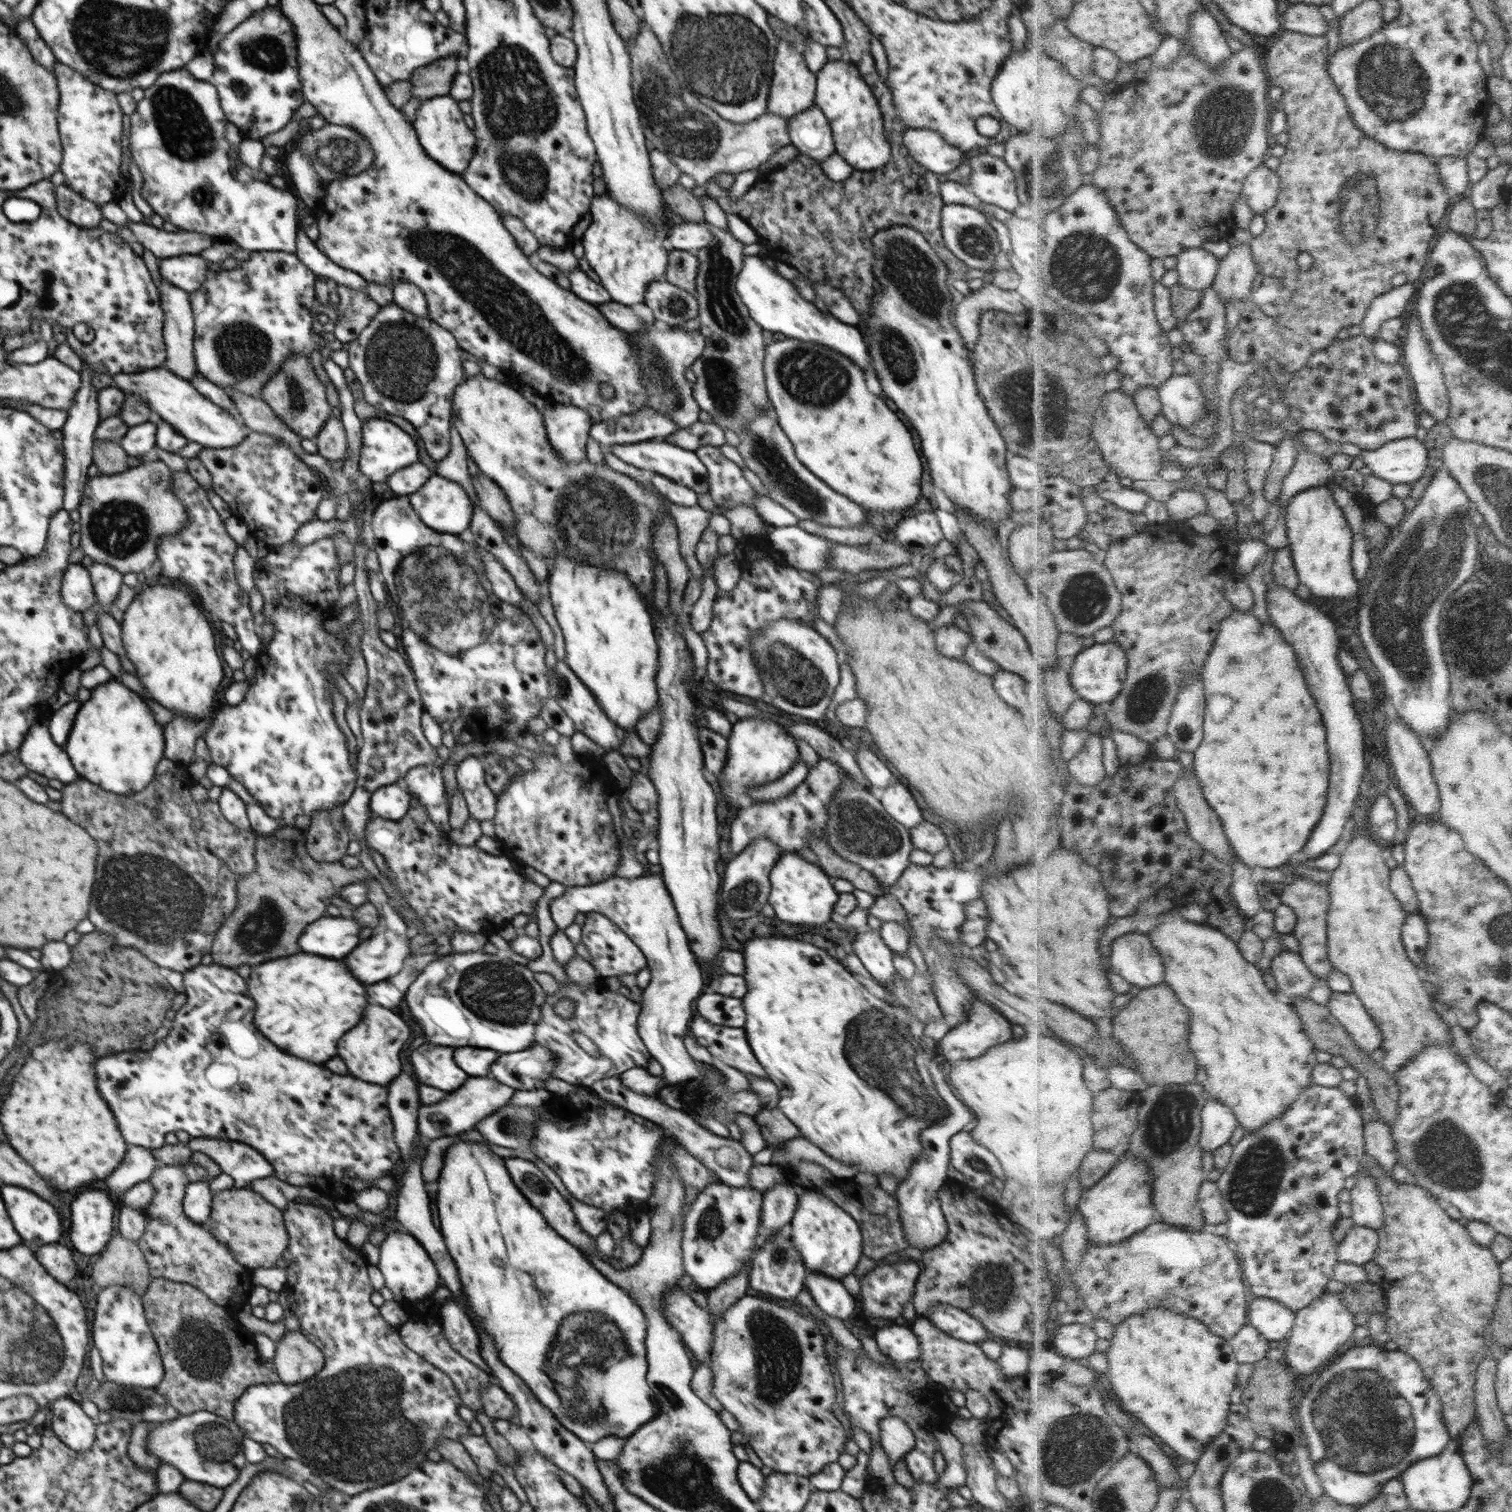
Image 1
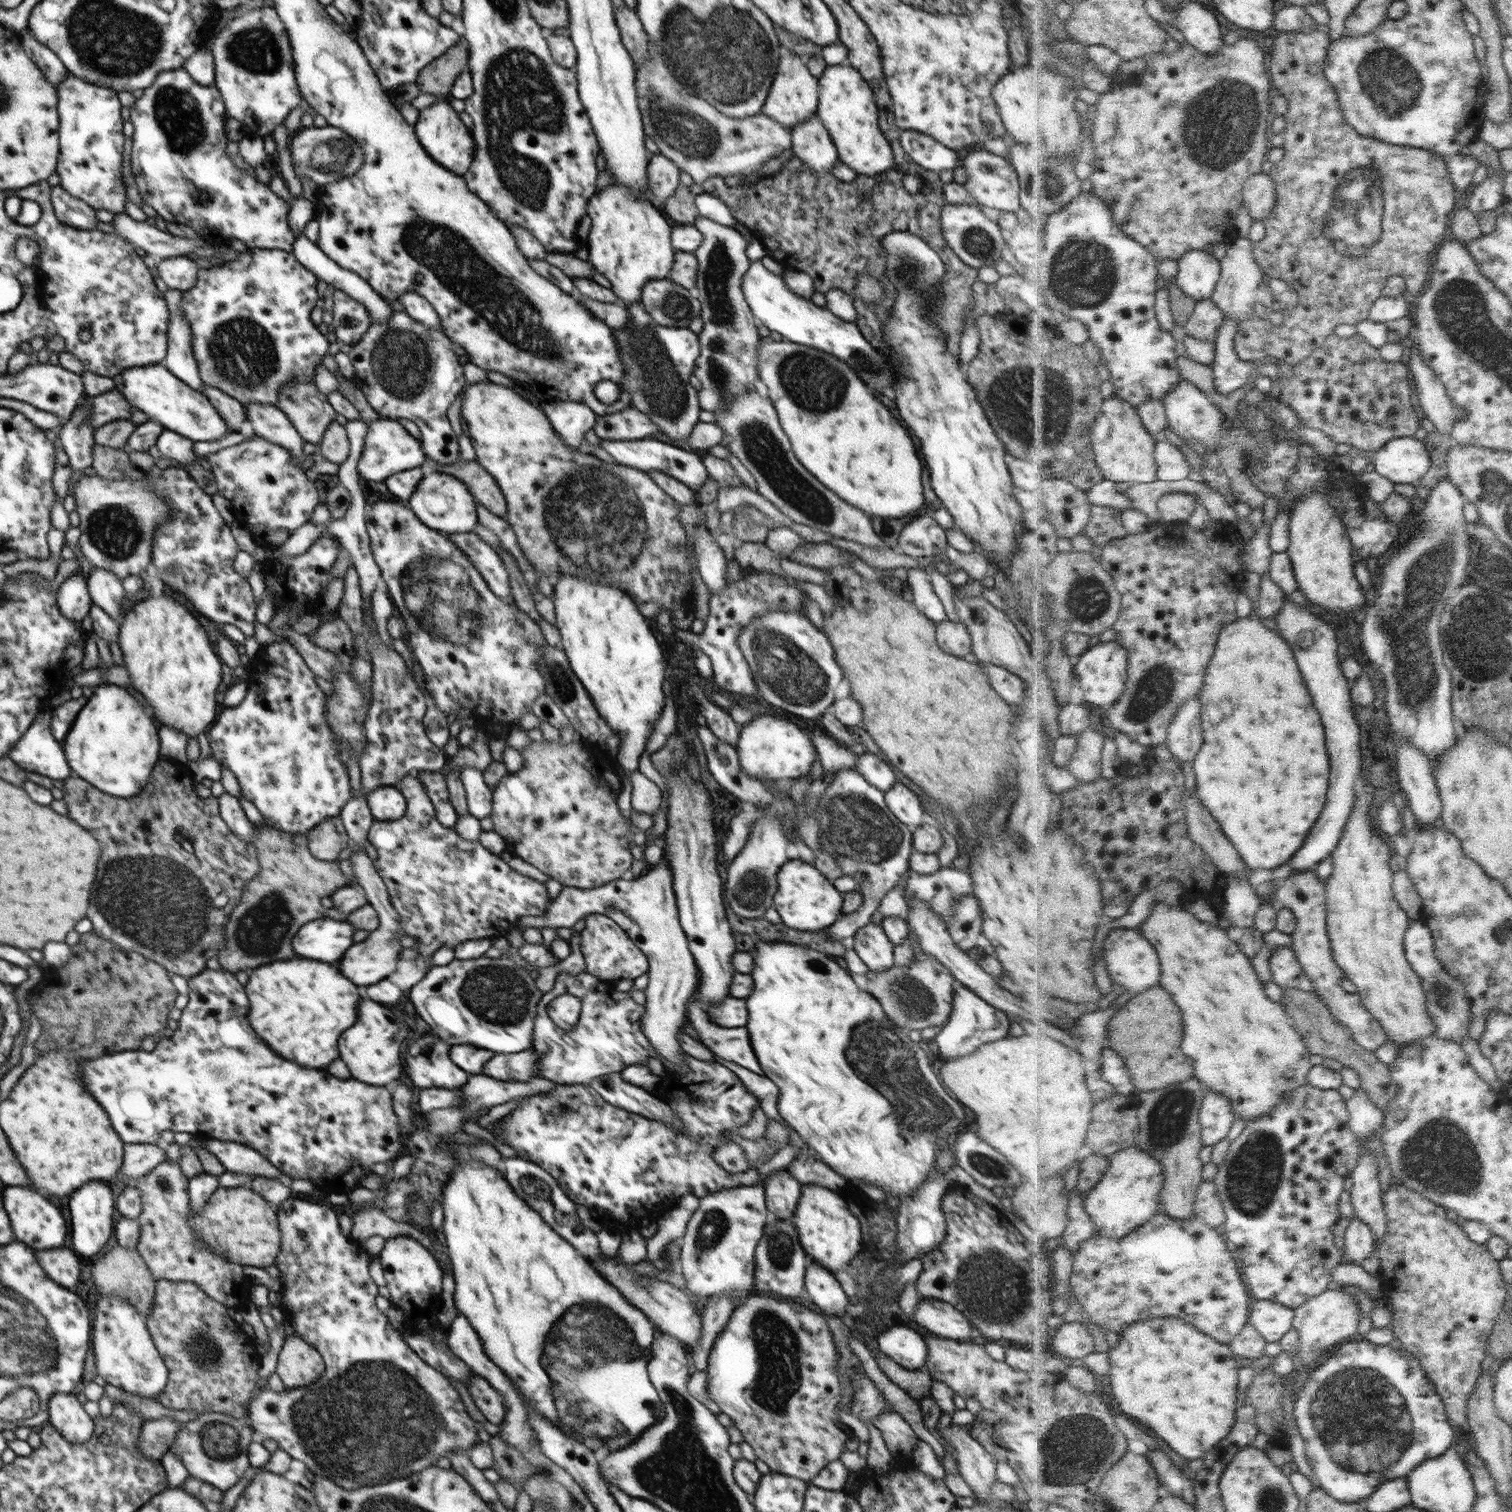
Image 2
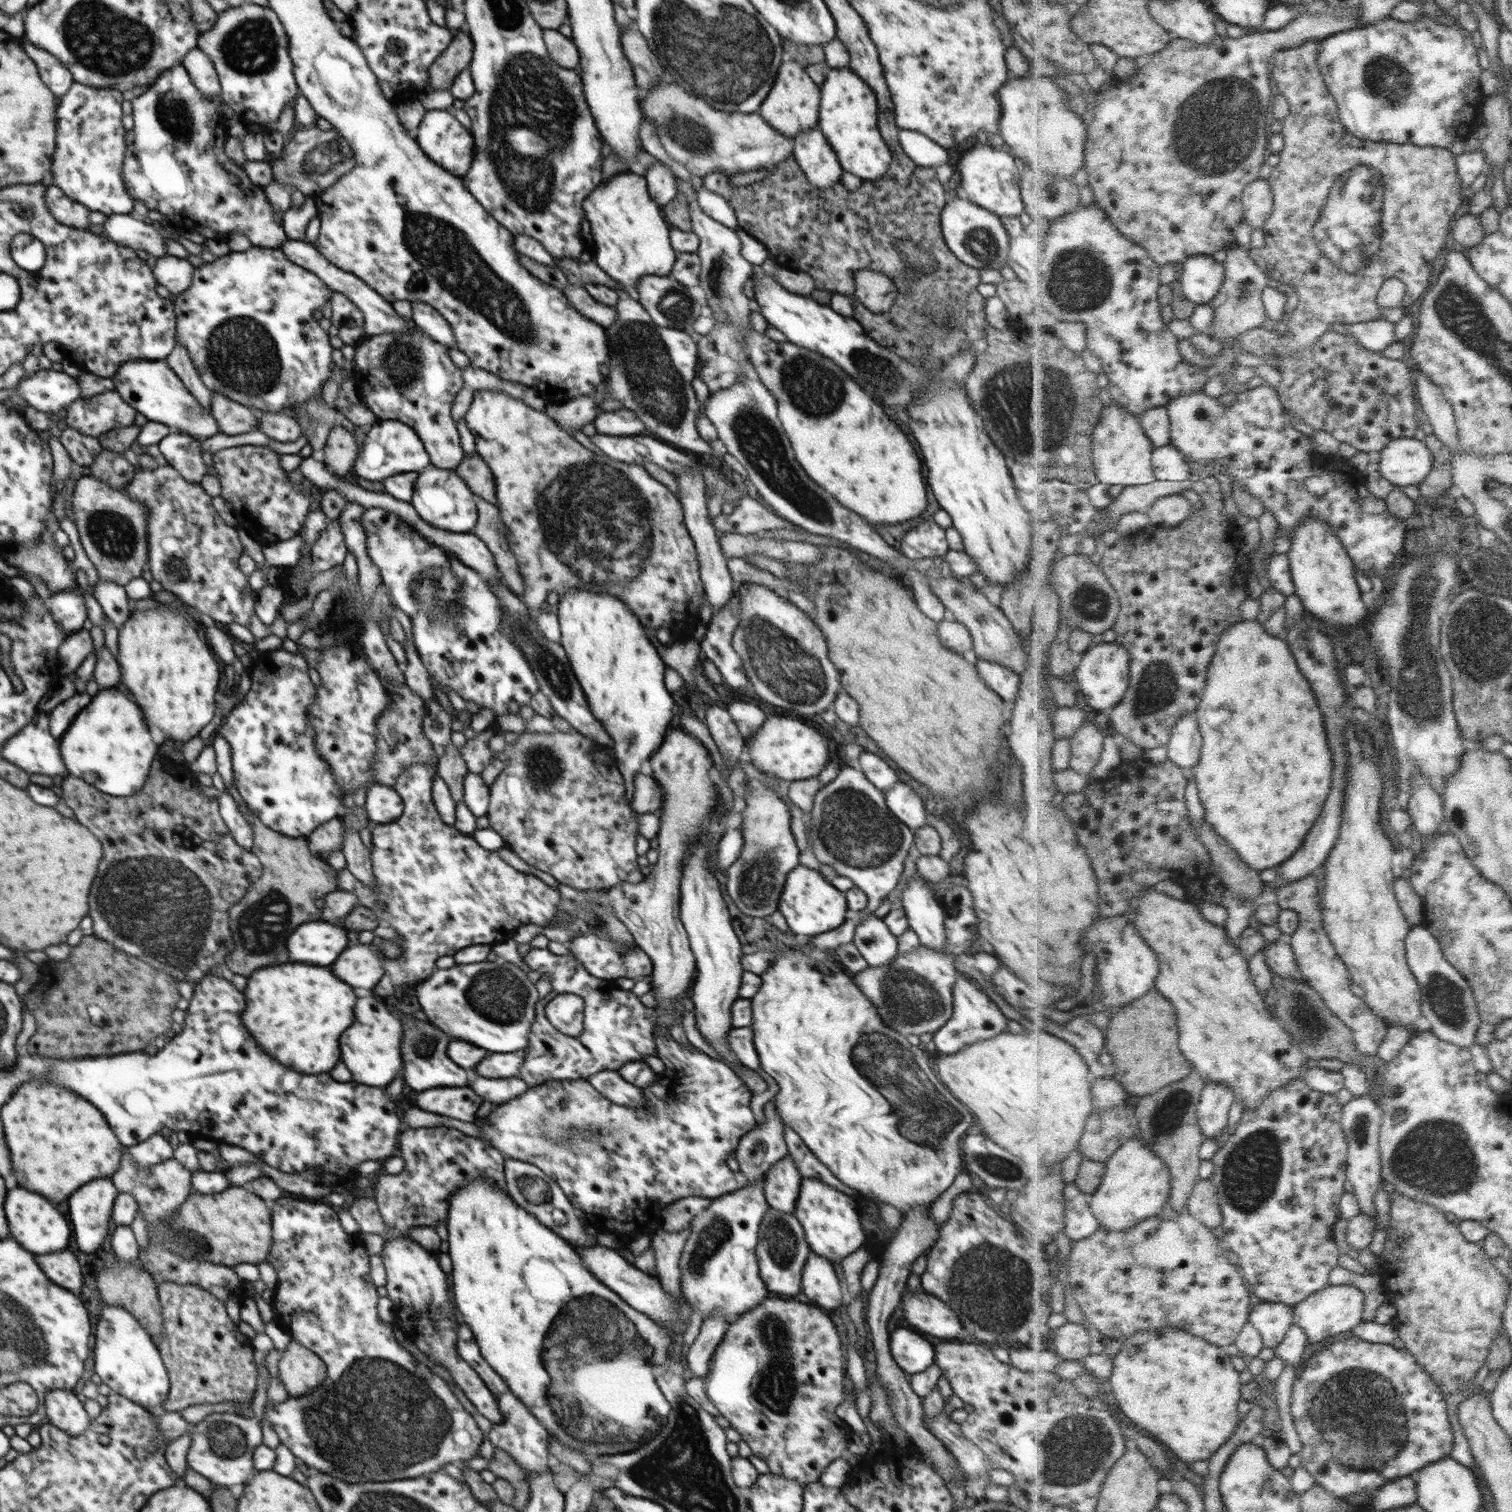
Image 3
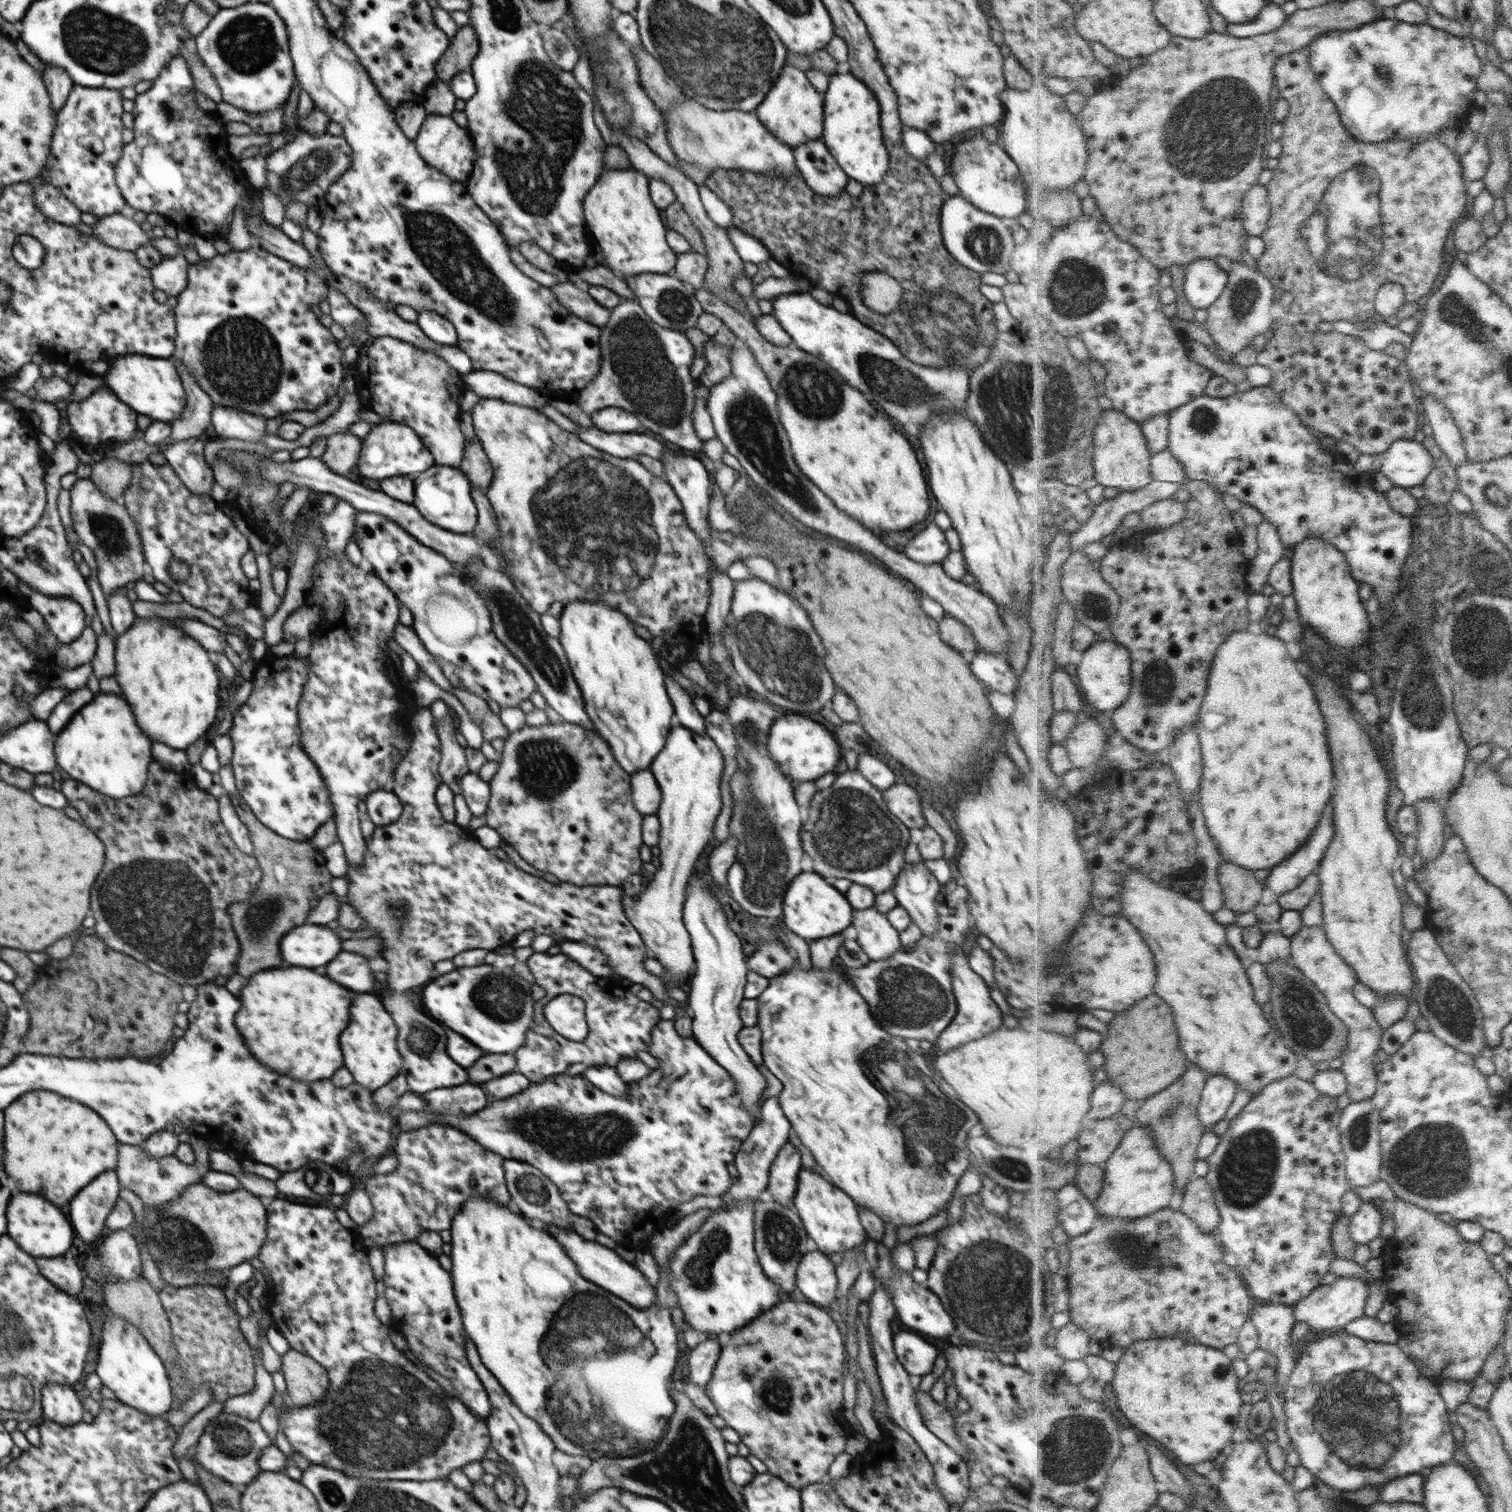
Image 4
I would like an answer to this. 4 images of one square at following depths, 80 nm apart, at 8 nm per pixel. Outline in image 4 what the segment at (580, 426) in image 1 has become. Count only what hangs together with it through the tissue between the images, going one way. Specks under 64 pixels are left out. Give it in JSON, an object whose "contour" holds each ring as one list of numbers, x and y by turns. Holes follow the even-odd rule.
{"contour":[[621,298,621,303,615,306,610,311,610,316,608,322,600,327,600,350,602,351,602,360,600,360,600,370,599,373,579,392,575,395,576,403,580,405,580,408,591,416,593,412,606,407,618,407,622,410,631,412,643,426,660,434,666,440,677,444,682,449,697,451,702,449,704,441,698,438,696,431,694,430,692,424,692,409,694,408,695,393,696,393,696,377,691,374,692,364,696,358,696,351,694,350,693,344,684,332,675,331,672,329,664,328,659,324,656,324,645,312,644,309,639,305,639,303,634,299,624,299]]}

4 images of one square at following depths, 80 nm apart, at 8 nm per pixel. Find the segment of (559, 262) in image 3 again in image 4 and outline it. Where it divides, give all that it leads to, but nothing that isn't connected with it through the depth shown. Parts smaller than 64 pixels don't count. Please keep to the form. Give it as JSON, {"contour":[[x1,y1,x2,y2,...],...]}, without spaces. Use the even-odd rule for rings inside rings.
{"contour":[[604,265,577,268,577,271,569,276,569,281,577,287,586,289,589,286,604,286,621,298,632,299,632,292,627,282]]}

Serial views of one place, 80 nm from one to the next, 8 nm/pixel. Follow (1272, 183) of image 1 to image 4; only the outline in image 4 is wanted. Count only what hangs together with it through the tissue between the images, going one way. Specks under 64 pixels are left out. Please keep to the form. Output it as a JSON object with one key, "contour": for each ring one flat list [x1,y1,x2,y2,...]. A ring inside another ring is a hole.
{"contour":[[1253,185,1246,194,1243,207,1248,233,1251,236,1263,236,1268,231,1273,211,1267,185]]}

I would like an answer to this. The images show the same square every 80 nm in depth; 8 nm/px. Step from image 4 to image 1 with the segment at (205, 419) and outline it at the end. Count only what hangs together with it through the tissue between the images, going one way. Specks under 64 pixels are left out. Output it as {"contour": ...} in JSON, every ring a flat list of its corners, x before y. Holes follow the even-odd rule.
{"contour":[[161,278,161,282,156,284,158,294,160,294,160,303,162,305,165,319,163,324,163,337,166,347,166,367,176,376,190,381,197,374,195,357,193,354,193,338,195,333,195,322,192,314,190,296,188,292,174,287,168,283,166,278]]}

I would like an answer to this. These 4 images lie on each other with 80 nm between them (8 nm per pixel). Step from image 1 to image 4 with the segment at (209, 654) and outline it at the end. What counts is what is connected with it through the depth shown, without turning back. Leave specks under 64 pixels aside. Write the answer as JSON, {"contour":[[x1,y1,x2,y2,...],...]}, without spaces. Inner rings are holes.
{"contour":[[137,617,124,634,115,640,115,679,121,688,120,696,124,698,136,716,142,732,176,750,186,750,188,746,205,736,217,724,221,716,218,702,220,672,210,660,208,651,191,636,175,626,174,620,160,617]]}

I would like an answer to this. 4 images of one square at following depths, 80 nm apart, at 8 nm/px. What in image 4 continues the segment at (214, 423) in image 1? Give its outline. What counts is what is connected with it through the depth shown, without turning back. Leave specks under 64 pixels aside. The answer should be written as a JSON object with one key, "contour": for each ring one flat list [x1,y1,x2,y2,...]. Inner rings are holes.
{"contour":[[126,354,112,362,110,370,104,374,104,379,124,404,138,414,149,416,153,421,171,424,181,415,187,401,179,372,170,359]]}

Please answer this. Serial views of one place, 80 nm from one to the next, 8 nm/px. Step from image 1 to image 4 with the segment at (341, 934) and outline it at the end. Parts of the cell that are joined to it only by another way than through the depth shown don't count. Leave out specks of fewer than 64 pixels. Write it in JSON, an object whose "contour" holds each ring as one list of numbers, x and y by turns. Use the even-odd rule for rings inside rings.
{"contour":[[320,926,294,927,280,941,284,962,302,968,326,966,340,950,340,938,332,930]]}

